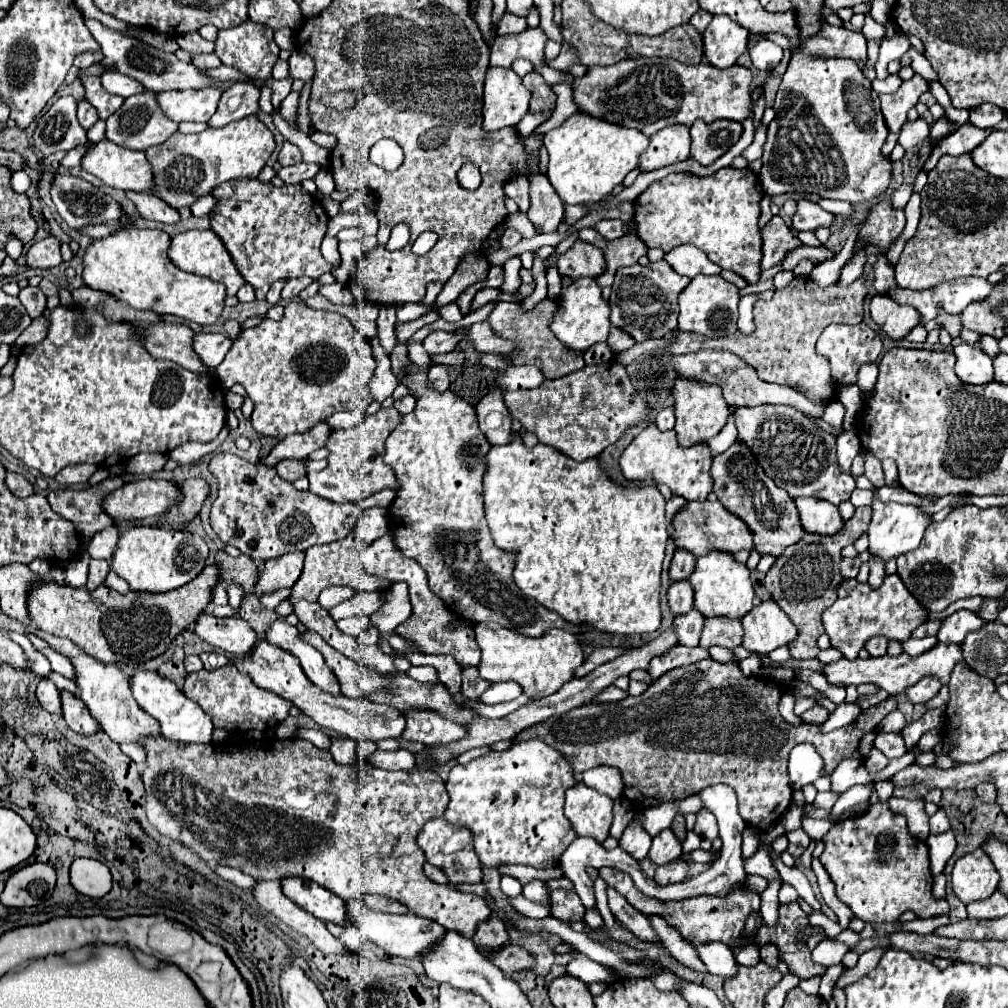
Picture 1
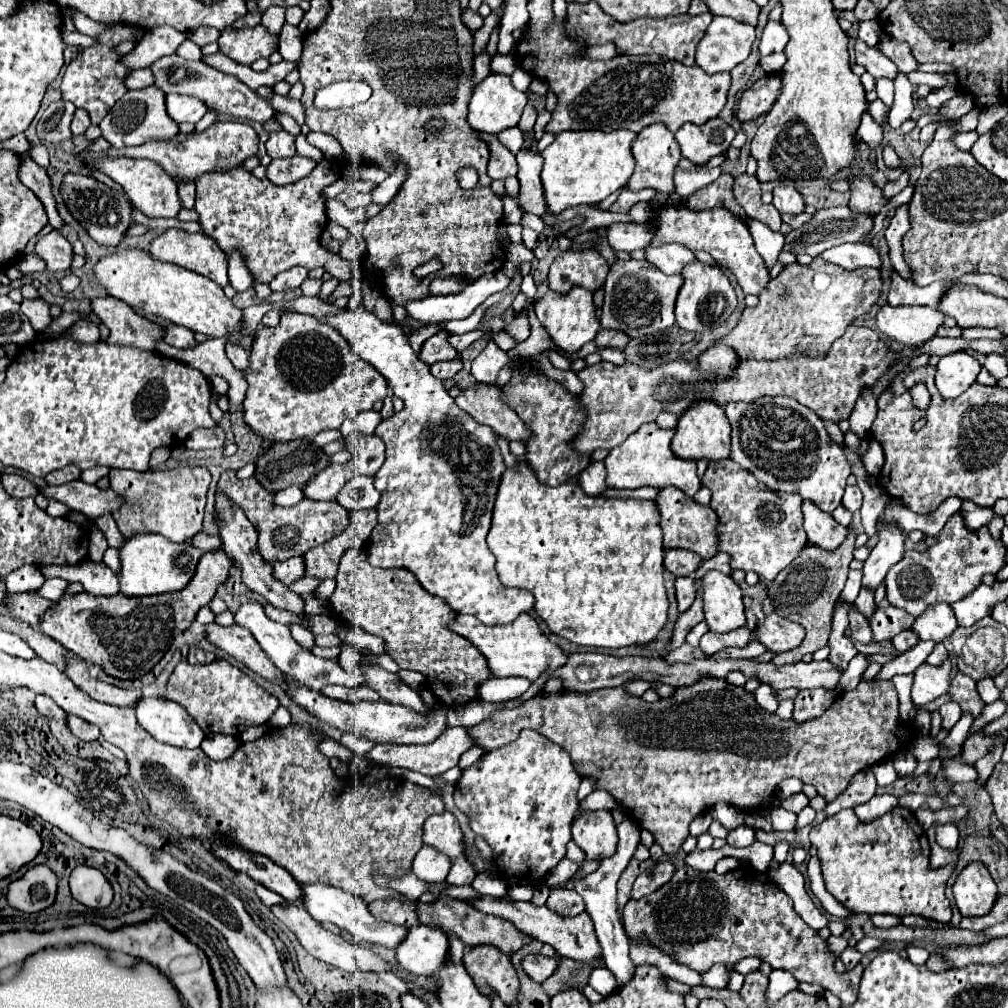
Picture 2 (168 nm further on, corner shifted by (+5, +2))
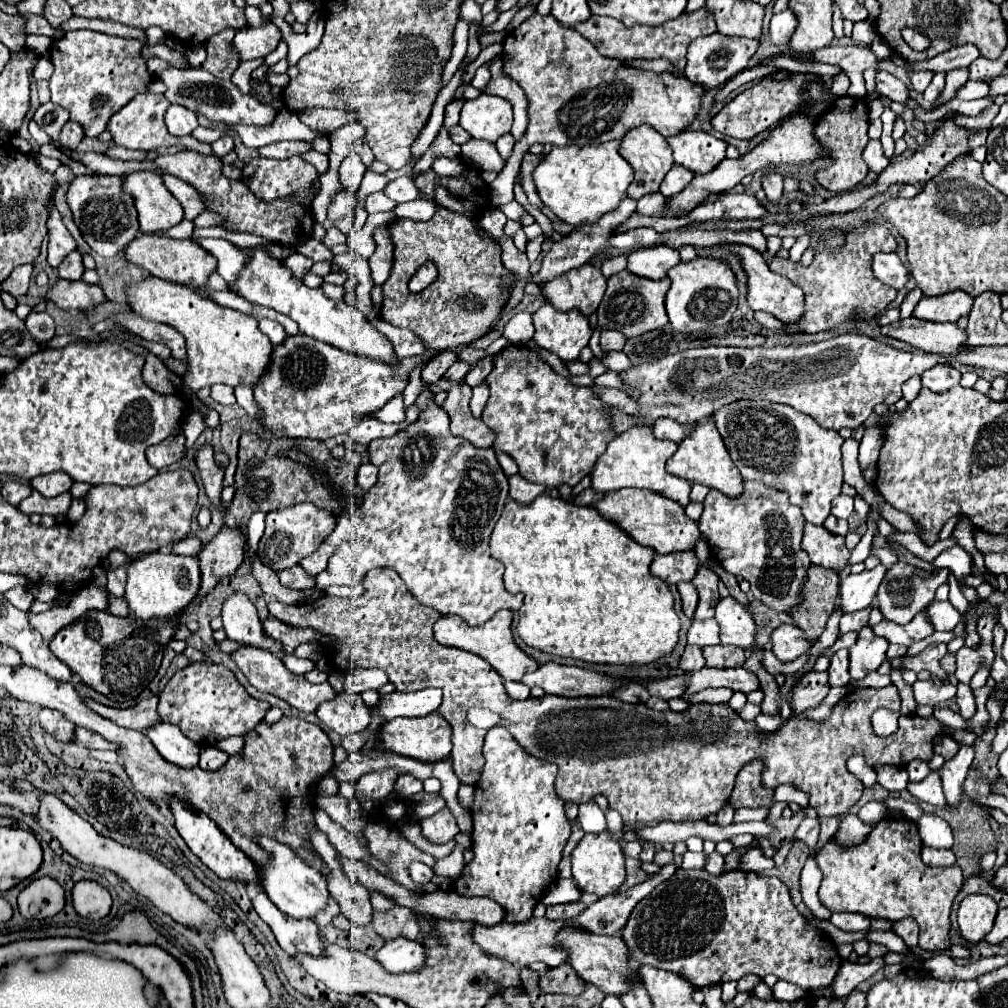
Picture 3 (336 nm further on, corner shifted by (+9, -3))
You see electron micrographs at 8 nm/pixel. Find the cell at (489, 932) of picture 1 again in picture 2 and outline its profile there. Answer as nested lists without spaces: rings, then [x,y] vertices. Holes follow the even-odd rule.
[[[473,946],[465,950],[463,962],[481,994],[489,996],[489,990],[493,990],[507,1006],[517,1004],[519,978],[509,956],[495,946]]]

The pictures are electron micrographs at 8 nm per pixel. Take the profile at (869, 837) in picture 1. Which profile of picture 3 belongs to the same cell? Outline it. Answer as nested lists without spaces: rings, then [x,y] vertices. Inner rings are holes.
[[[897,817],[879,821],[859,845],[841,847],[829,839],[815,855],[815,861],[823,873],[819,899],[829,911],[853,911],[863,915],[881,913],[881,919],[889,921],[913,917],[921,927],[921,949],[935,951],[948,948],[954,957],[969,958],[969,947],[959,948],[949,941],[949,911],[963,883],[961,867],[927,867],[921,861],[921,847],[923,843],[917,833],[917,825],[909,819]]]

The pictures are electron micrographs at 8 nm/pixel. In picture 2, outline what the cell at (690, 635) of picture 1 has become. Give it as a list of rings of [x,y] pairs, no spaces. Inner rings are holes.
[[[699,622],[699,624],[687,634],[687,642],[689,642],[691,646],[699,646],[699,640],[701,640],[701,636],[703,636],[705,632],[709,632],[709,626],[707,626],[705,622]]]

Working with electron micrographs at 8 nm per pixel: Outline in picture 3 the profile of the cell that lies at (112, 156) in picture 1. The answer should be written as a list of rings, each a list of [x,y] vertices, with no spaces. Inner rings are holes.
[[[135,171],[121,179],[123,191],[129,191],[135,201],[143,233],[165,231],[183,219],[183,209],[165,187],[161,175],[153,171]]]

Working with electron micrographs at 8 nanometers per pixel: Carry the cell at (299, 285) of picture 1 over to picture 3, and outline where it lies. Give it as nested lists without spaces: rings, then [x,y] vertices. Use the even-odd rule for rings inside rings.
[[[293,253],[293,255],[289,255],[289,257],[283,261],[283,265],[293,271],[293,277],[295,277],[295,279],[303,279],[303,275],[311,269],[313,261],[311,261],[309,257],[301,255],[301,253]]]

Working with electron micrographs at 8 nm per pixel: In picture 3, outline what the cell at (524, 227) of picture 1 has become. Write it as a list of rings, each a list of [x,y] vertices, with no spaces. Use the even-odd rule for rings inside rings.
[[[542,234],[536,237],[535,239],[529,240],[527,242],[526,255],[531,263],[535,261],[538,258],[539,254],[541,253],[541,245],[544,240],[545,237]]]

